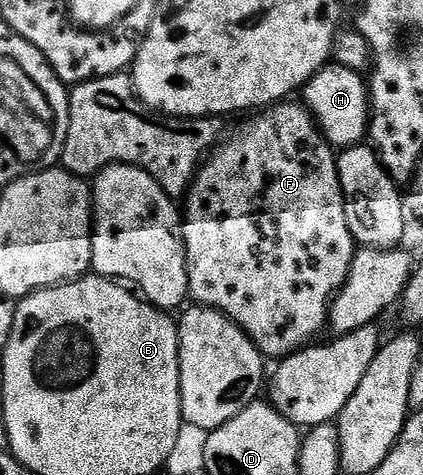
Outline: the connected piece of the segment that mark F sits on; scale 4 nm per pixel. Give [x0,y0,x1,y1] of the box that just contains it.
[182,102,357,358]

